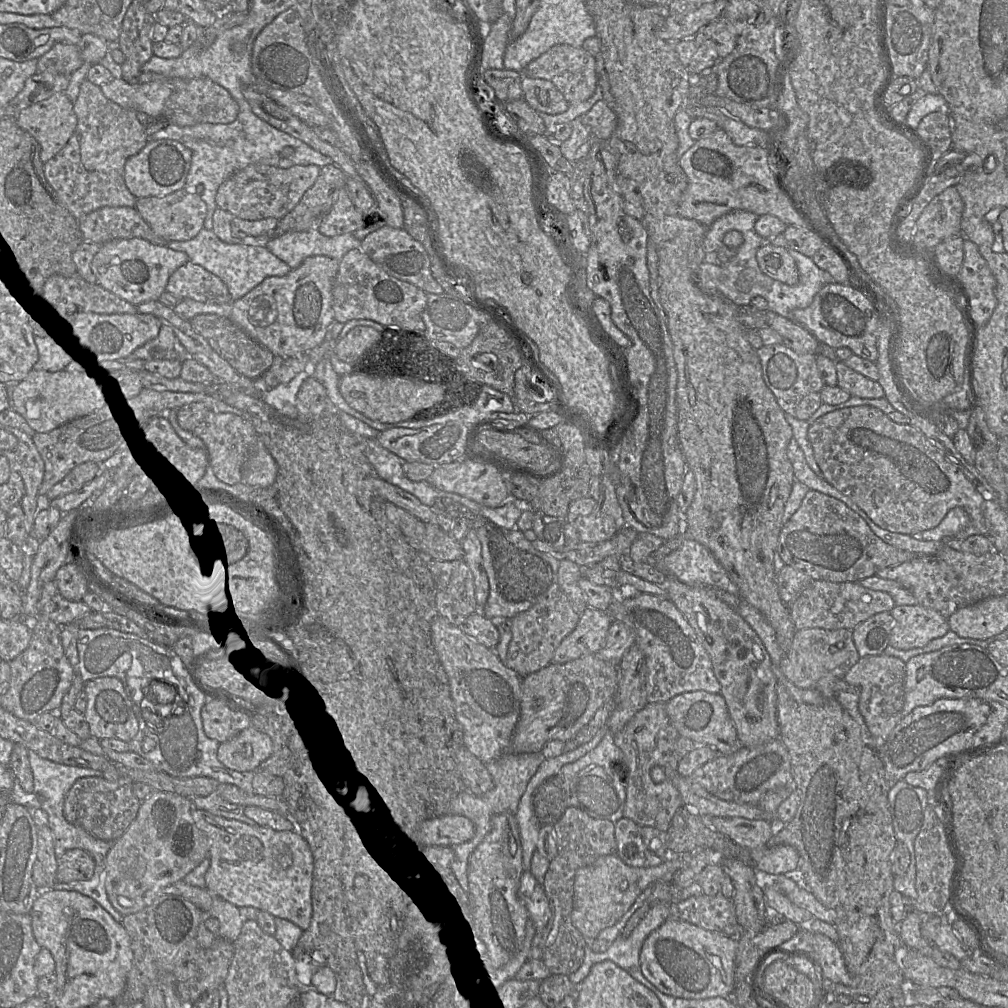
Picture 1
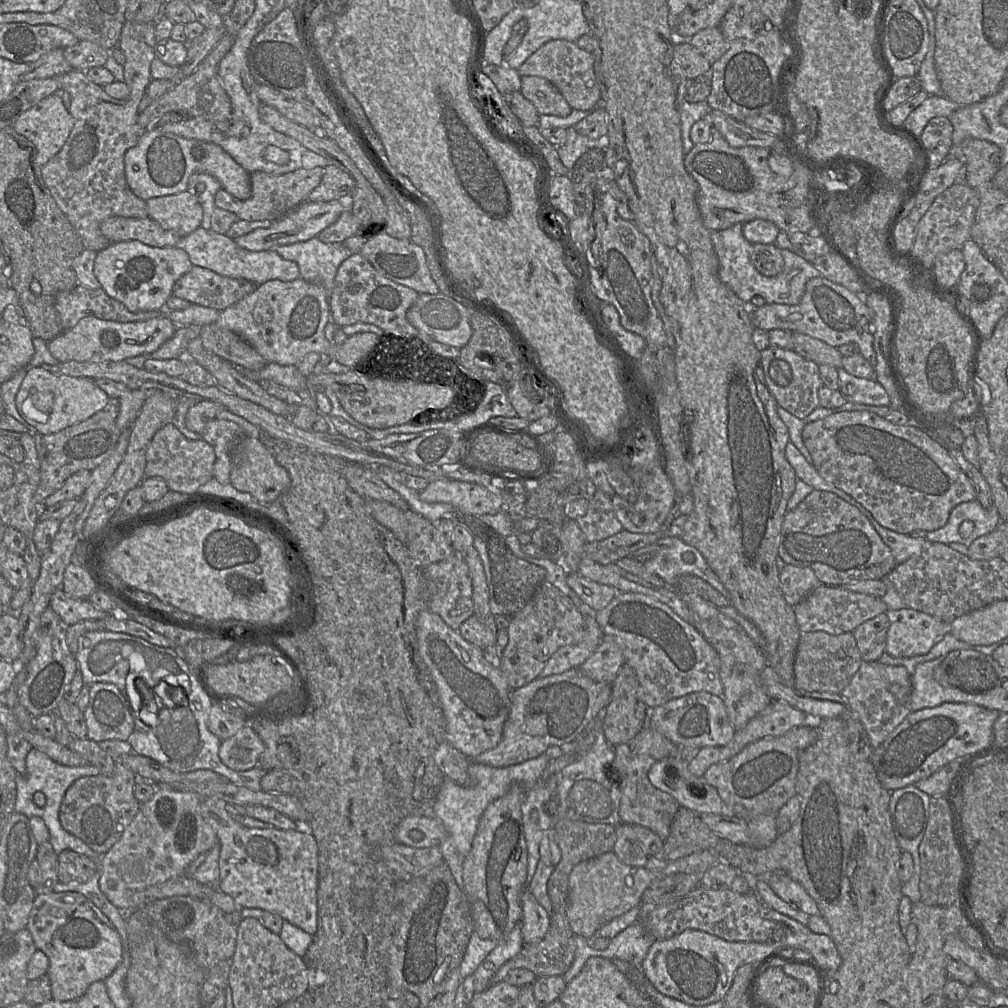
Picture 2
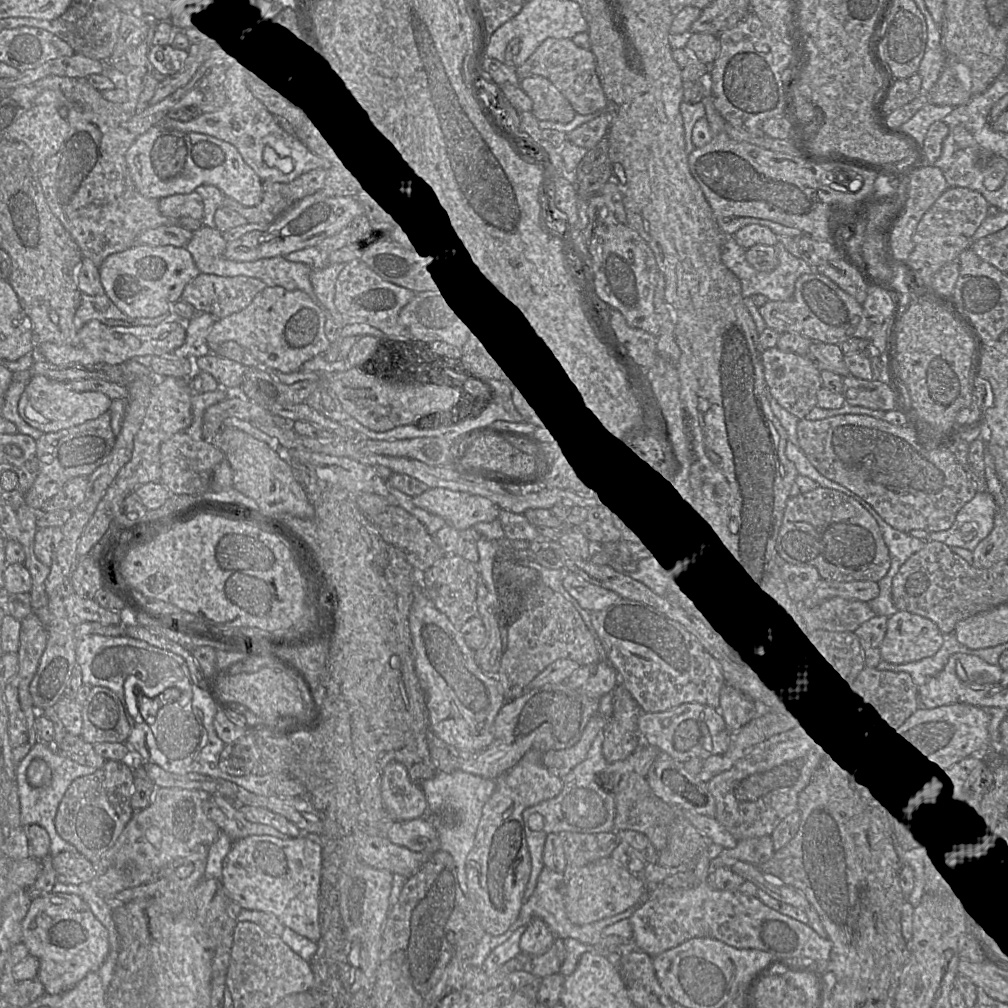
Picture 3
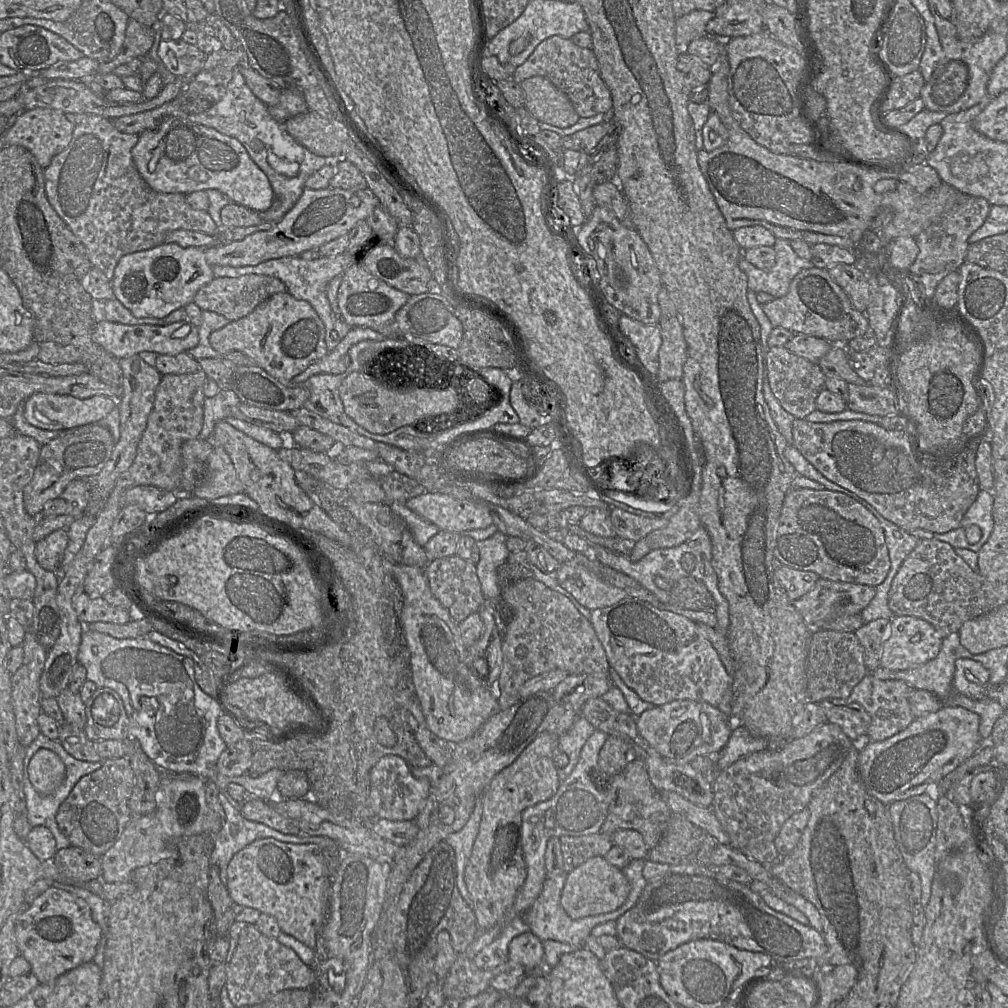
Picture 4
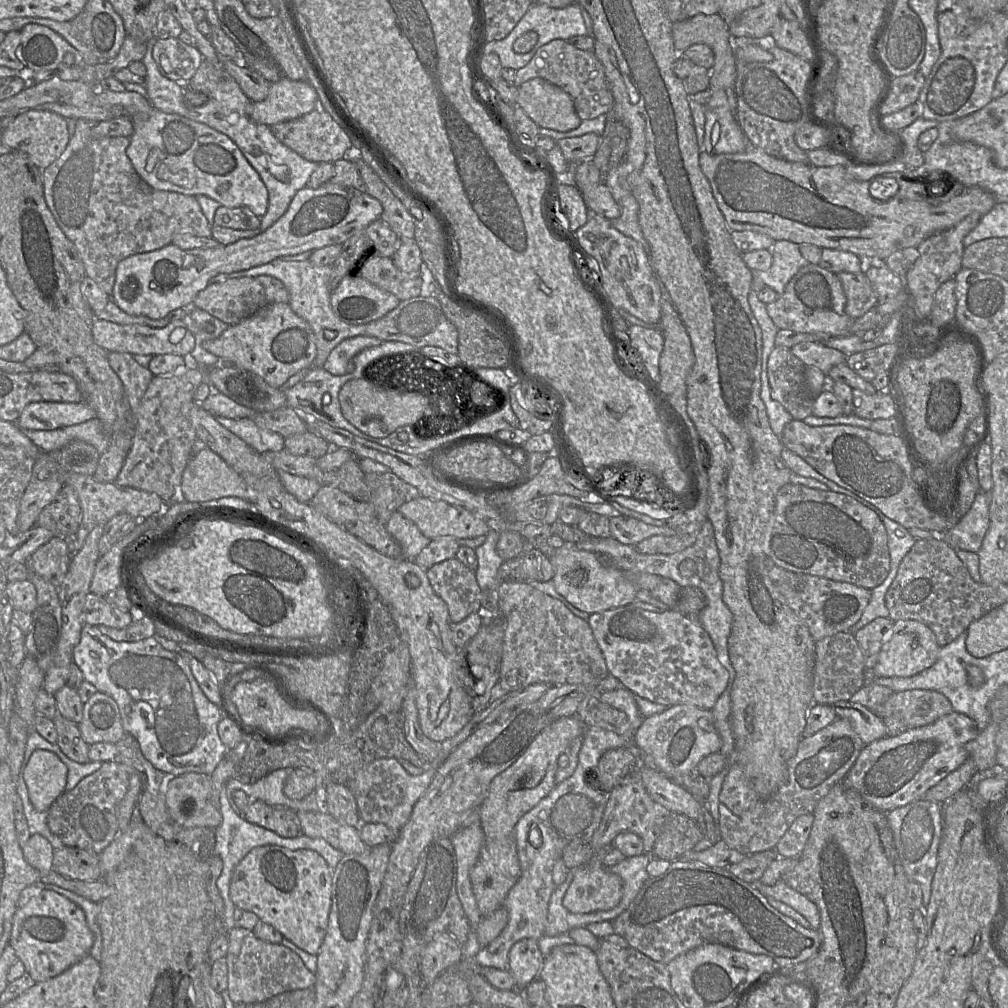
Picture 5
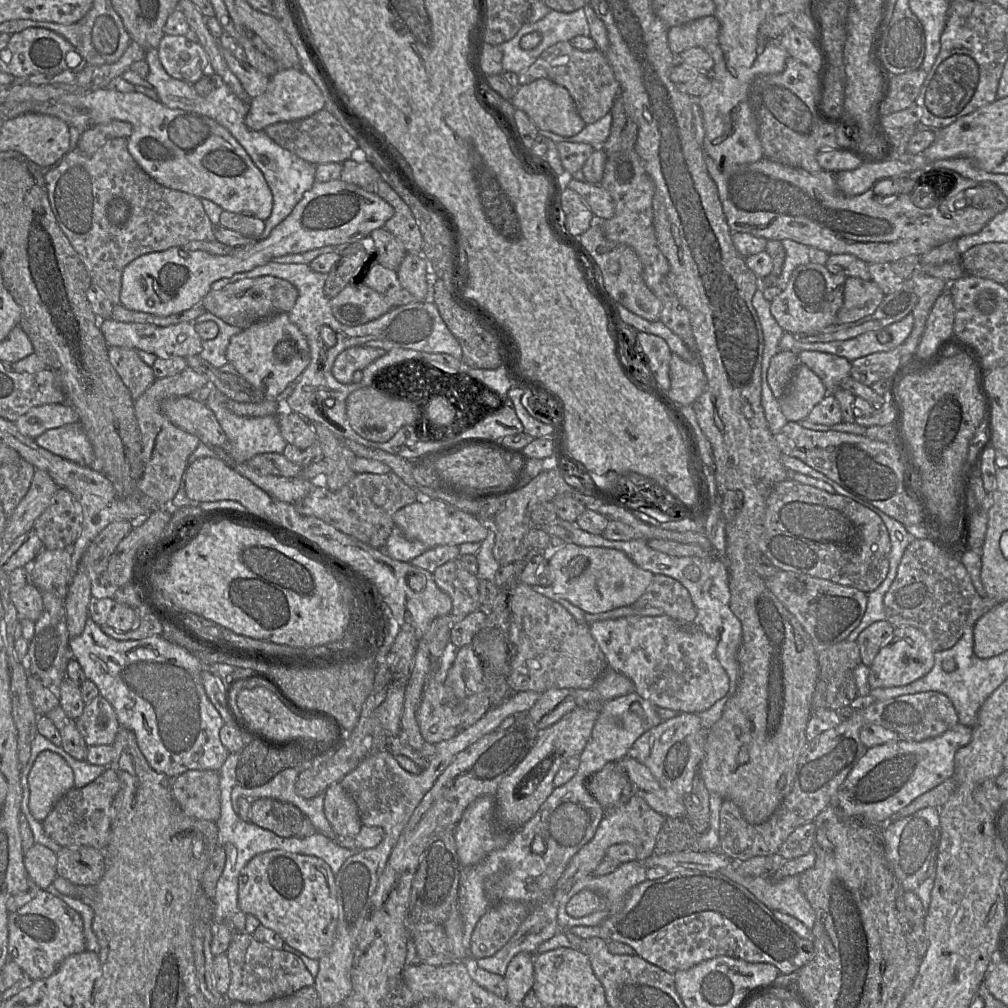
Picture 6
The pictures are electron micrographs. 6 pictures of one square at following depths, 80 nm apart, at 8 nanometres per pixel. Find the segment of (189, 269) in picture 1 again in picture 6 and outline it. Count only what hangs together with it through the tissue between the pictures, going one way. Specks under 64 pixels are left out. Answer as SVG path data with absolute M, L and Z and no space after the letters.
M264 275L238 280L220 290L211 289L202 299L201 306L229 325L246 329L252 324L280 313L289 313L298 299L297 288L289 281Z

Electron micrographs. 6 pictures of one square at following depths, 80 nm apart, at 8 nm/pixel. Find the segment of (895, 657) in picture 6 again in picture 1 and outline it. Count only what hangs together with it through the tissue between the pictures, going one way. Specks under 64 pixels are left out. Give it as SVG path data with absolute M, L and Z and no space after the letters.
M919 604L895 606L890 613L894 624L889 645L900 650L922 648L950 630L947 618Z

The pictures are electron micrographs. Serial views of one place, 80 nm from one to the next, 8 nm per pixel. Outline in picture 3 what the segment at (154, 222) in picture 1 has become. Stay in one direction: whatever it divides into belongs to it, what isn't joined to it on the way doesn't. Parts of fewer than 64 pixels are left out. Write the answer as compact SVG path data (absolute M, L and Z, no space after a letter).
M194 190L188 194L173 194L159 199L159 210L170 218L190 217L201 220L204 204L202 197Z

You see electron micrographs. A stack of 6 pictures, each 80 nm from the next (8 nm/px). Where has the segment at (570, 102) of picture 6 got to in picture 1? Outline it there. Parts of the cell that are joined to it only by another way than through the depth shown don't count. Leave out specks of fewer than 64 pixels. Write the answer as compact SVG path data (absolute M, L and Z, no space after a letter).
M522 76L521 88L526 103L538 113L560 114L570 105L556 86L548 80Z

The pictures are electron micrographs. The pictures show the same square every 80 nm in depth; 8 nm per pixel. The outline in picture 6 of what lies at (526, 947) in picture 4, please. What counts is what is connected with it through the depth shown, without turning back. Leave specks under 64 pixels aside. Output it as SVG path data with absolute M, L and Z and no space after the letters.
M521 952L515 955L505 973L507 997L510 1002L522 1005L524 997L534 984L533 954Z

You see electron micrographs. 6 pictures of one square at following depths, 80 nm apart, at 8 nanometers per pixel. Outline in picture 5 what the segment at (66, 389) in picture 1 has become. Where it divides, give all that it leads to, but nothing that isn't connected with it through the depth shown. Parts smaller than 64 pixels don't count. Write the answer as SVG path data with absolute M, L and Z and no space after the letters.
M84 401L32 402L22 411L16 424L20 429L50 431L73 426L96 418L95 411Z

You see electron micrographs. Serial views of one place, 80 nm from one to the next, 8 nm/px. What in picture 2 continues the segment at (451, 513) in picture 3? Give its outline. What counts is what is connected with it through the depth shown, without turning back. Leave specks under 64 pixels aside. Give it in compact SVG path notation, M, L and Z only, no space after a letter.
M463 481L430 482L425 490L419 492L418 497L429 504L450 504L460 513L473 516L494 515L505 508L501 495L484 486Z

